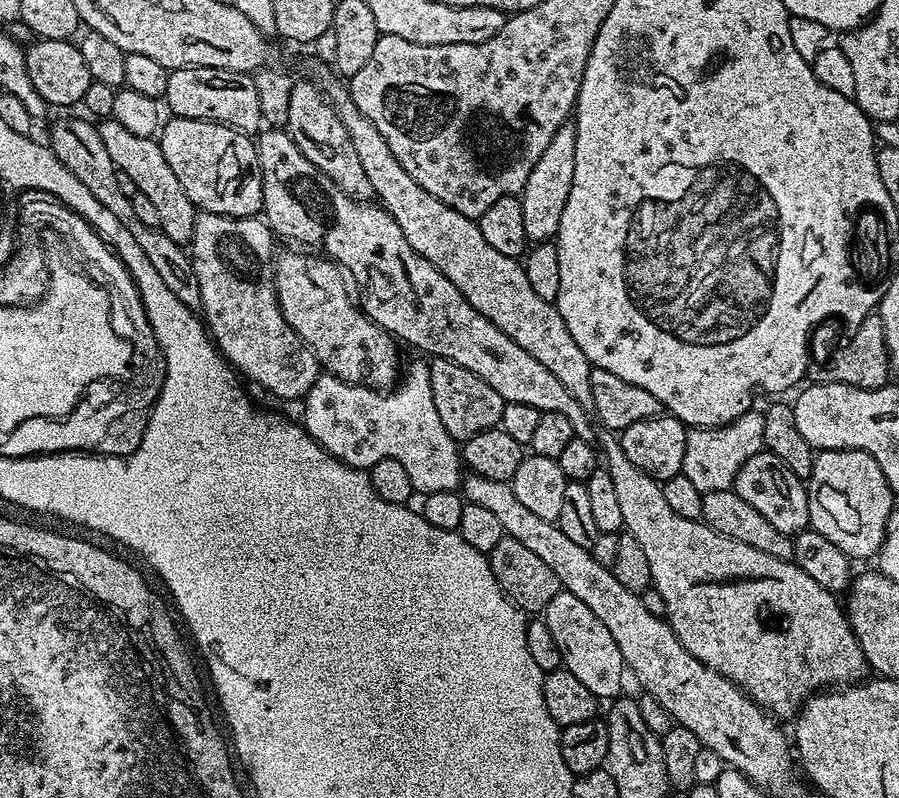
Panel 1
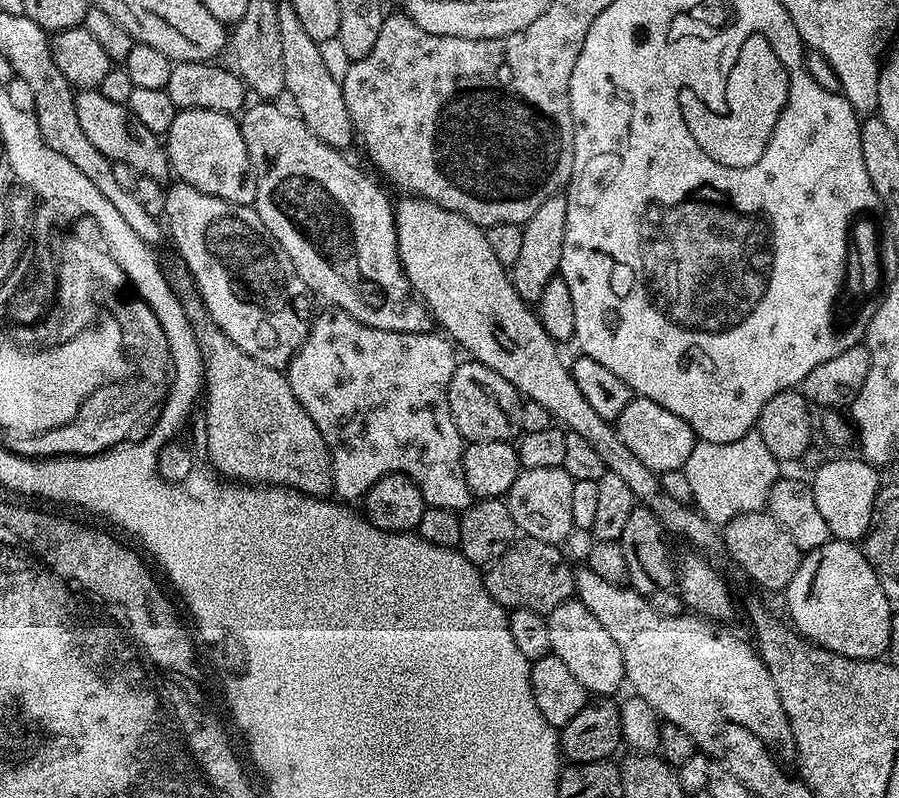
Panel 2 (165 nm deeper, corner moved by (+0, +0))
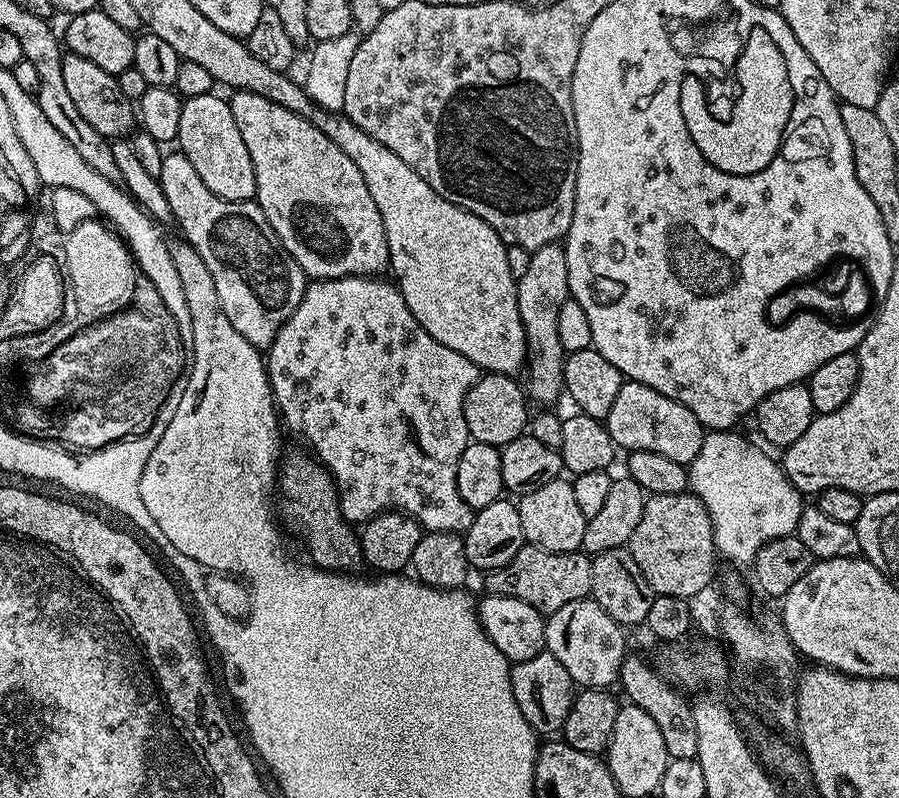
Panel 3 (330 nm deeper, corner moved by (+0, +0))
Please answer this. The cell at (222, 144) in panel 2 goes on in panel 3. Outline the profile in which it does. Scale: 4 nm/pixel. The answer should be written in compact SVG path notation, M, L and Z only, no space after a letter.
M207 92L184 100L176 144L184 151L189 166L196 171L195 179L210 186L214 194L227 200L253 199L256 195L256 179L254 162L250 162L250 150L246 150L246 142L242 142L242 134L238 131L238 122L234 122L228 100L216 95Z

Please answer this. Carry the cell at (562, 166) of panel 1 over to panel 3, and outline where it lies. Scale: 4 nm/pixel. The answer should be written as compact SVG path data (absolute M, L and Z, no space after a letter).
M559 243L547 244L532 253L530 267L516 282L516 293L518 294L518 314L522 318L528 343L526 396L533 405L552 406L552 403L564 392L566 353L562 342L558 342L558 310L562 310L562 302L570 299L566 254Z

